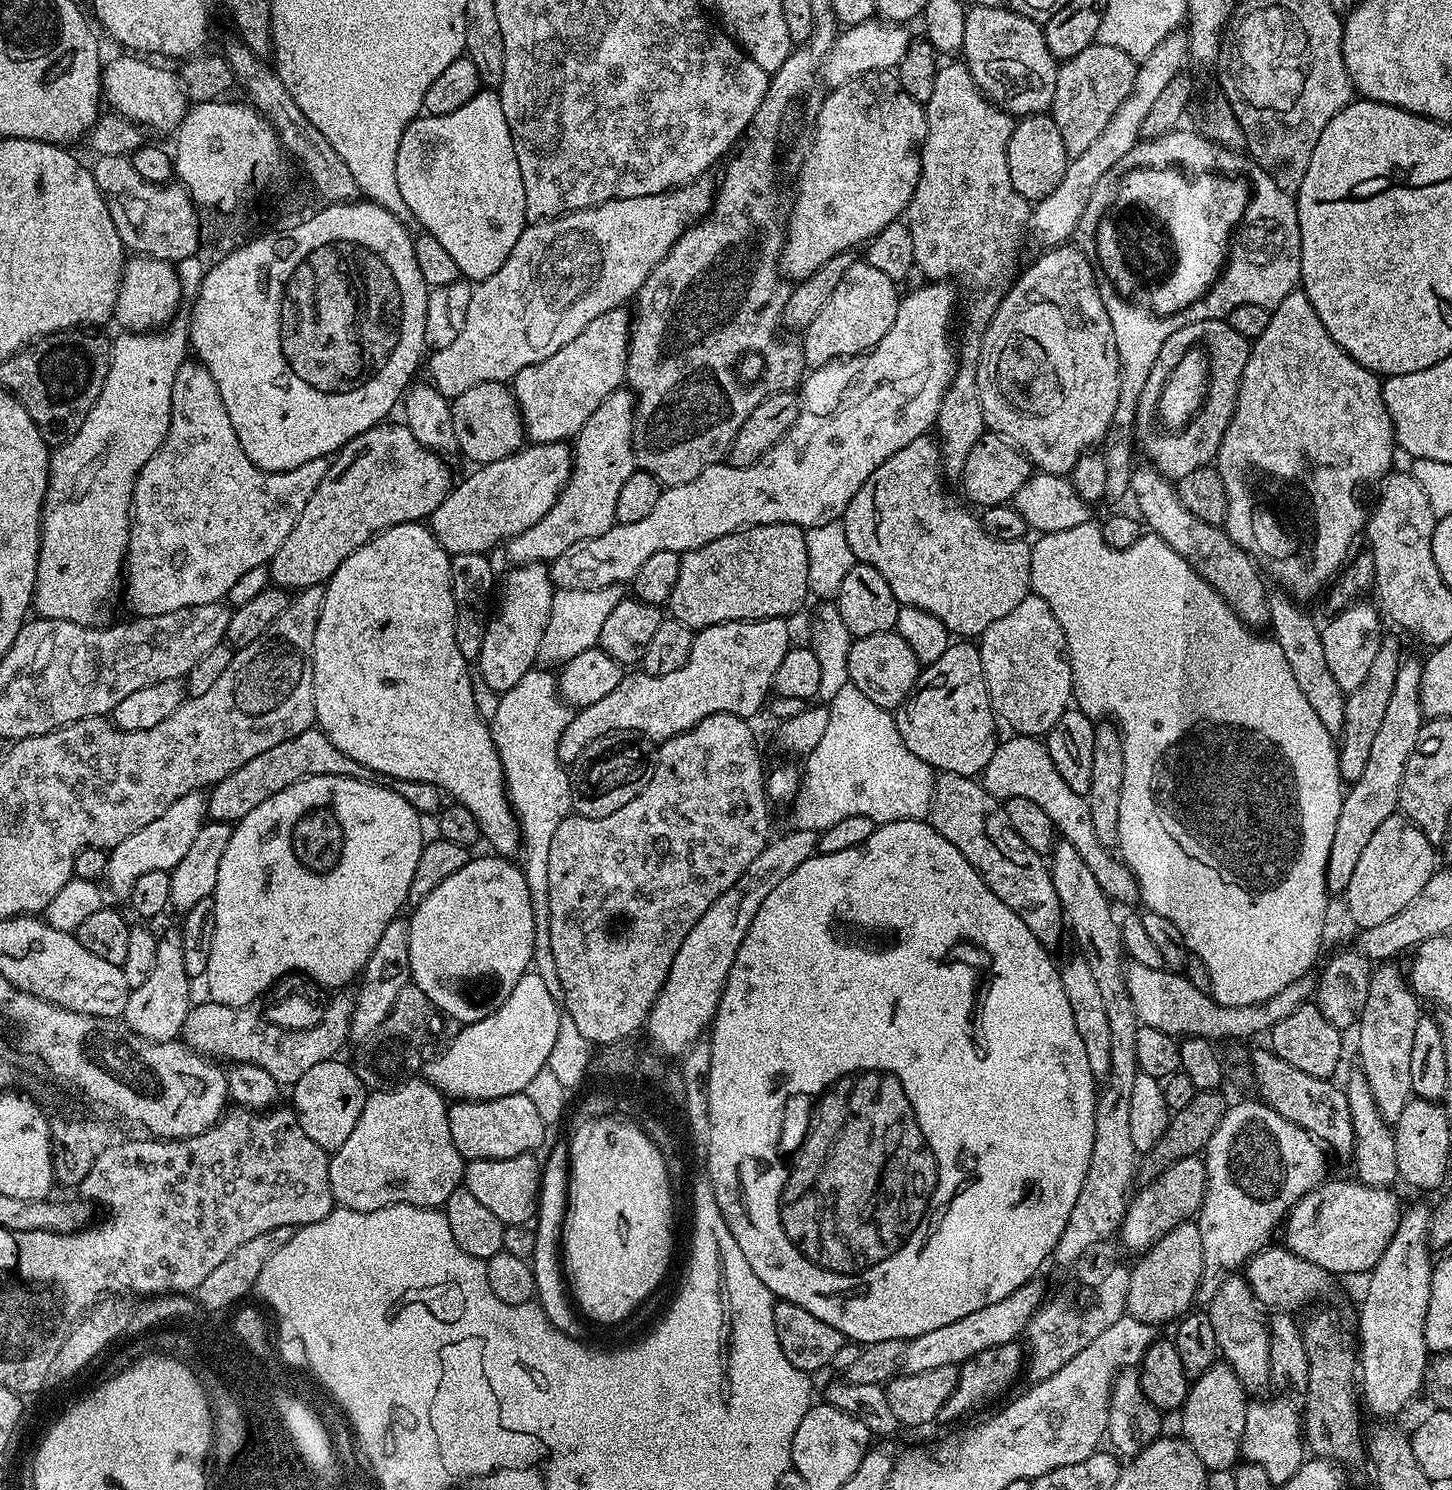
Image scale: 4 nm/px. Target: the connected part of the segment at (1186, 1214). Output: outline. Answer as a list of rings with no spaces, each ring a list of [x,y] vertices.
[[[1199,1155],[1174,1162],[1162,1175],[1154,1178],[1152,1183],[1145,1183],[1141,1192],[1139,1189],[1129,1199],[1124,1221],[1118,1229],[1121,1242],[1126,1247],[1133,1248],[1136,1254],[1140,1254],[1157,1244],[1170,1230],[1191,1221],[1203,1206],[1207,1180],[1207,1170]]]

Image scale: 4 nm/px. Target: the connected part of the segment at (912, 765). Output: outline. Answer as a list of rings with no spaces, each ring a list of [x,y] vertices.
[[[850,682],[834,694],[827,705],[828,721],[826,731],[818,741],[818,746],[807,753],[808,760],[802,767],[800,788],[791,801],[792,824],[802,830],[817,834],[833,828],[838,822],[855,816],[870,818],[879,826],[895,820],[924,820],[932,811],[933,769],[923,764],[902,742],[902,734],[896,729],[896,717],[887,708],[879,708],[858,686]]]

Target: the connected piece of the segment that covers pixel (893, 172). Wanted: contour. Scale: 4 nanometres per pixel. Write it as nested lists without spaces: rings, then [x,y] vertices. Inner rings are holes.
[[[889,70],[886,72],[867,72],[866,74],[862,74],[858,78],[854,78],[850,82],[846,82],[841,88],[833,88],[831,91],[827,93],[829,96],[819,101],[818,111],[814,116],[814,124],[816,120],[816,137],[812,140],[812,153],[808,156],[808,164],[804,164],[800,168],[800,185],[796,188],[796,201],[791,201],[790,204],[790,215],[786,220],[786,239],[784,241],[784,251],[780,253],[780,271],[783,273],[785,277],[789,281],[799,282],[802,280],[808,279],[808,277],[812,276],[818,269],[822,266],[826,266],[826,262],[830,262],[832,258],[837,256],[838,254],[842,254],[843,252],[852,252],[855,249],[855,244],[863,245],[865,242],[872,239],[872,237],[877,236],[882,229],[884,229],[887,224],[897,223],[905,215],[908,203],[912,200],[912,195],[914,194],[914,190],[918,186],[918,178],[920,177],[920,149],[924,143],[924,139],[926,138],[926,134],[928,133],[928,113],[926,111],[925,105],[921,103],[921,101],[915,100],[914,98],[910,98],[910,94],[906,94],[906,90],[902,86],[902,82],[900,81],[899,75],[895,71]]]

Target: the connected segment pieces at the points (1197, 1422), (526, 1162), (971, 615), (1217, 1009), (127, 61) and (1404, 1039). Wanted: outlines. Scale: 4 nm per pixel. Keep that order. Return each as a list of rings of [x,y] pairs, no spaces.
[[[1225,1362],[1213,1363],[1211,1368],[1191,1381],[1184,1406],[1178,1412],[1180,1428],[1184,1431],[1181,1432],[1182,1439],[1192,1447],[1194,1454],[1198,1454],[1208,1472],[1231,1469],[1241,1455],[1240,1439],[1246,1426],[1246,1410],[1249,1406],[1244,1396],[1246,1390],[1242,1382]]]
[[[529,1154],[526,1156],[519,1156],[518,1158],[498,1158],[497,1160],[469,1160],[464,1165],[464,1178],[462,1181],[463,1187],[470,1190],[470,1194],[474,1194],[474,1198],[478,1198],[478,1202],[482,1202],[482,1206],[486,1206],[486,1210],[490,1210],[496,1217],[502,1221],[504,1225],[522,1224],[527,1225],[529,1221],[536,1215],[536,1210],[540,1202],[540,1173],[542,1171],[541,1161],[535,1155]]]
[[[931,435],[919,436],[914,438],[914,442],[910,442],[910,446],[902,446],[902,450],[898,450],[893,456],[886,458],[886,462],[882,462],[882,466],[878,466],[878,470],[874,470],[874,474],[870,474],[870,478],[866,478],[866,482],[858,490],[858,494],[854,494],[854,498],[850,498],[842,517],[842,523],[846,530],[846,542],[850,542],[850,550],[856,555],[857,561],[865,564],[867,560],[872,560],[869,566],[876,568],[878,574],[882,574],[882,578],[886,578],[897,604],[910,608],[921,608],[930,614],[934,614],[948,627],[949,633],[956,635],[957,632],[960,635],[957,637],[976,638],[986,630],[986,626],[990,626],[990,622],[998,622],[998,618],[1002,618],[1002,614],[1010,614],[1010,610],[1014,610],[1014,606],[1018,606],[1018,602],[1022,602],[1030,594],[1032,544],[1024,540],[1002,542],[1002,538],[991,536],[981,526],[975,515],[971,516],[970,513],[964,512],[963,506],[958,501],[951,500],[944,493],[944,484],[946,485],[946,480],[942,475],[942,457],[939,443]]]
[[[1136,964],[1127,969],[1128,993],[1130,1002],[1134,1002],[1137,1021],[1143,1027],[1162,1030],[1166,1034],[1177,1038],[1191,1038],[1201,1036],[1204,1040],[1221,1042],[1227,1036],[1236,1040],[1248,1040],[1251,1036],[1271,1033],[1272,1027],[1282,1018],[1290,1018],[1294,1010],[1309,1003],[1315,993],[1317,981],[1311,975],[1302,976],[1290,982],[1262,1004],[1251,1004],[1241,1008],[1227,1008],[1213,1000],[1211,995],[1195,989],[1188,981],[1188,977],[1179,972],[1163,972],[1160,968],[1147,968],[1144,964]]]
[[[120,54],[117,60],[112,60],[103,65],[102,68],[102,96],[109,104],[111,111],[118,116],[125,116],[137,126],[150,128],[169,128],[175,129],[184,120],[190,107],[188,92],[184,88],[184,83],[180,81],[179,75],[168,68],[159,68],[156,64],[151,64],[151,59],[141,58],[136,54]]]
[[[1380,962],[1372,969],[1370,986],[1358,1013],[1358,1029],[1360,1028],[1360,1062],[1362,1071],[1372,1087],[1374,1098],[1378,1102],[1380,1112],[1384,1115],[1384,1123],[1395,1126],[1398,1118],[1402,1118],[1402,1110],[1413,1095],[1410,1082],[1410,1054],[1414,1050],[1414,1030],[1422,1015],[1421,1001],[1418,999],[1407,975],[1400,973],[1396,962]]]

